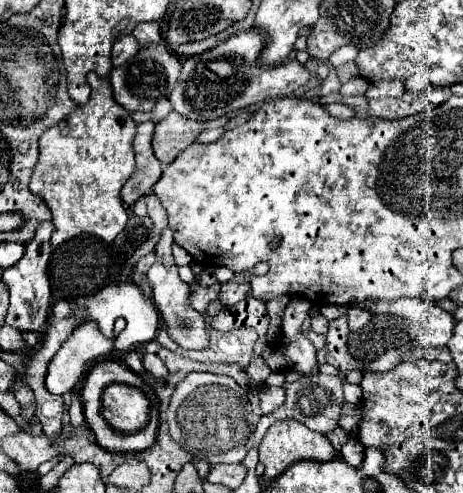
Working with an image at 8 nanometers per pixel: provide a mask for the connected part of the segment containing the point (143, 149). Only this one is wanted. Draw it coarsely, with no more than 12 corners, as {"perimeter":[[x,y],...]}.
{"perimeter":[[153,122],[137,126],[135,172],[121,188],[133,206],[161,178],[151,150]]}

